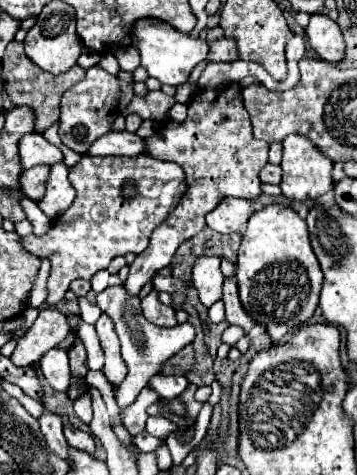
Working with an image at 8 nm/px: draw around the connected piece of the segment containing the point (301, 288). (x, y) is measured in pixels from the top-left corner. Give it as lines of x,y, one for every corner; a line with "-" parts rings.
275,204
253,212
241,240
235,276
243,308
267,330
273,342
303,326
313,316
323,286
323,274
311,250
305,220
291,208

